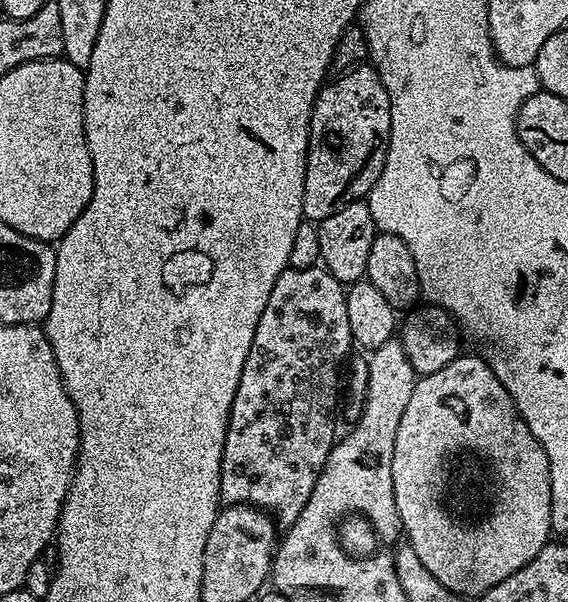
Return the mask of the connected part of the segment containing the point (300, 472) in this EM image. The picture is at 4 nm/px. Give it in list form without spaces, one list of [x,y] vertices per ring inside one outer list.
[[[323,266],[287,267],[278,278],[278,282],[274,282],[274,290],[270,290],[270,302],[266,302],[266,310],[262,310],[262,318],[258,318],[258,330],[254,330],[254,342],[250,342],[250,354],[246,354],[246,366],[242,366],[242,378],[238,382],[238,390],[234,394],[234,402],[228,419],[224,457],[220,463],[220,498],[225,505],[253,504],[256,508],[269,508],[273,512],[271,515],[277,521],[281,520],[283,523],[281,525],[289,526],[296,521],[298,514],[302,514],[302,506],[310,502],[310,494],[314,494],[314,482],[318,482],[318,474],[322,474],[322,466],[326,466],[326,458],[330,454],[332,445],[338,439],[336,416],[338,420],[338,401],[342,396],[342,369],[354,348],[350,334],[350,321],[346,319],[345,291],[345,285],[341,284],[338,278],[334,278],[334,274],[327,272]]]

